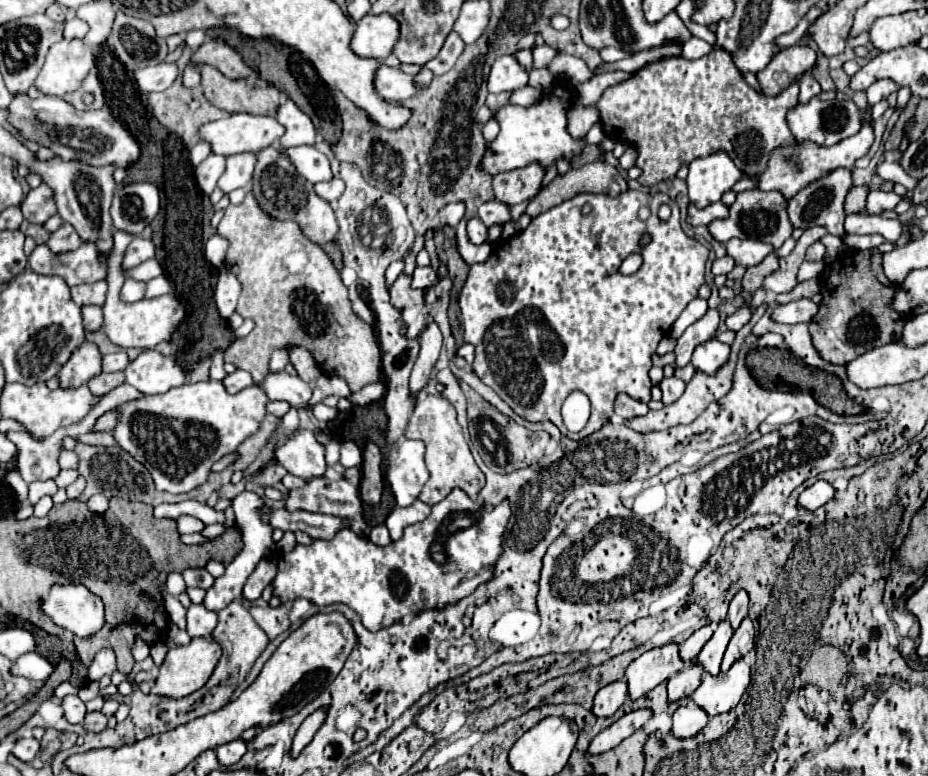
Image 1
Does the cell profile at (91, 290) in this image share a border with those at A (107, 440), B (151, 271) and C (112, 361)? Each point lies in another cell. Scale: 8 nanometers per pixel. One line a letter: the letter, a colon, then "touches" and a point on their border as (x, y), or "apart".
A: apart
B: apart
C: apart

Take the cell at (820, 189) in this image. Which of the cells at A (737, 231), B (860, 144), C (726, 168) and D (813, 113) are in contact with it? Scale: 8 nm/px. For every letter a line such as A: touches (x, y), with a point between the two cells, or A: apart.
A: touches (788, 216)
B: touches (821, 177)
C: apart
D: apart

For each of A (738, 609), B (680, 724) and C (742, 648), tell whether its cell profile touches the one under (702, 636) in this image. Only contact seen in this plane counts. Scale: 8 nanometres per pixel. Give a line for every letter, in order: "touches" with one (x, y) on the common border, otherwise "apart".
A: apart
B: apart
C: apart

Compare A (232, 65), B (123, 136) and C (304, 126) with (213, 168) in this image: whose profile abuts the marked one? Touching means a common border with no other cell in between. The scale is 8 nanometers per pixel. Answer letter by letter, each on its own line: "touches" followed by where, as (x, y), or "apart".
A: apart
B: apart
C: apart

